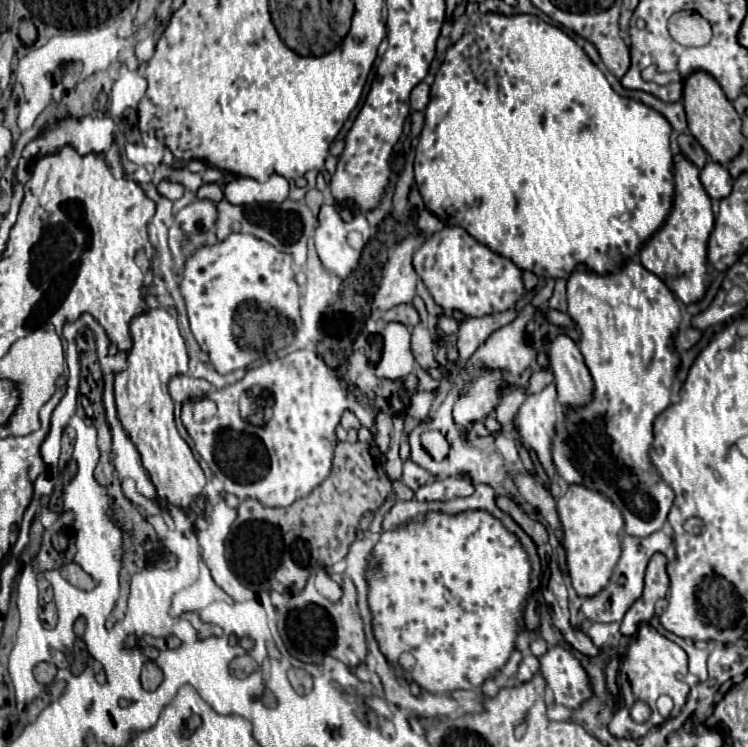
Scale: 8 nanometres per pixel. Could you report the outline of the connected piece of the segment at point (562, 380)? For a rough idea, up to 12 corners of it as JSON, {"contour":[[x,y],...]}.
{"contour":[[552,335],[548,361],[562,405],[590,397],[576,341]]}

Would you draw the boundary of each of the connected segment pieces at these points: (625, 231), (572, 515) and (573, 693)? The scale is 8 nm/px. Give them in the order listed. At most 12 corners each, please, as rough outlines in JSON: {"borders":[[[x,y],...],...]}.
{"borders":[[[484,13],[416,147],[446,225],[522,271],[622,269],[672,125],[562,29]],[[570,485],[558,517],[572,587],[594,597],[620,561],[622,513]],[[560,645],[540,657],[554,703],[576,709],[590,697],[580,661]]]}

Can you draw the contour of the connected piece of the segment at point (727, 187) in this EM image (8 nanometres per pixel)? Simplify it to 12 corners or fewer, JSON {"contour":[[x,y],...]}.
{"contour":[[708,161],[700,171],[706,193],[716,201],[732,191],[728,169]]}

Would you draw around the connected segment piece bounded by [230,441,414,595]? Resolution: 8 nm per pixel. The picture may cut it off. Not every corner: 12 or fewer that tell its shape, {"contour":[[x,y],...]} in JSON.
{"contour":[[368,443],[288,507],[246,499],[230,533],[244,587],[292,595],[346,557],[394,493]]}

